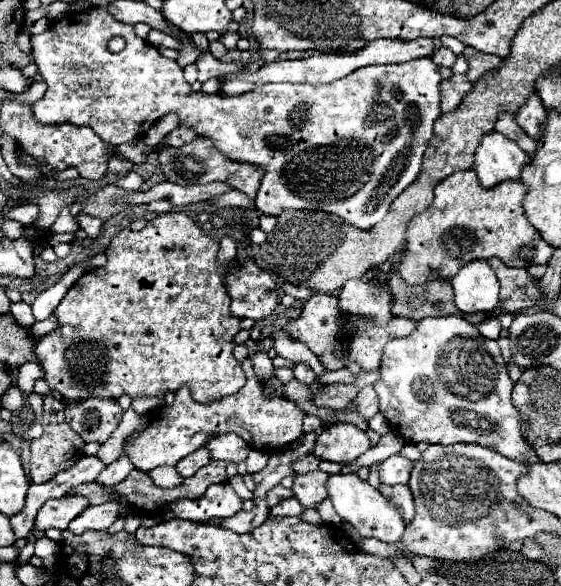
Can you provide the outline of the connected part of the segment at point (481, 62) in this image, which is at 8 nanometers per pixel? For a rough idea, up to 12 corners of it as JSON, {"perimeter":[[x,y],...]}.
{"perimeter":[[468,49],[466,77],[480,79],[500,65],[502,57]]}

